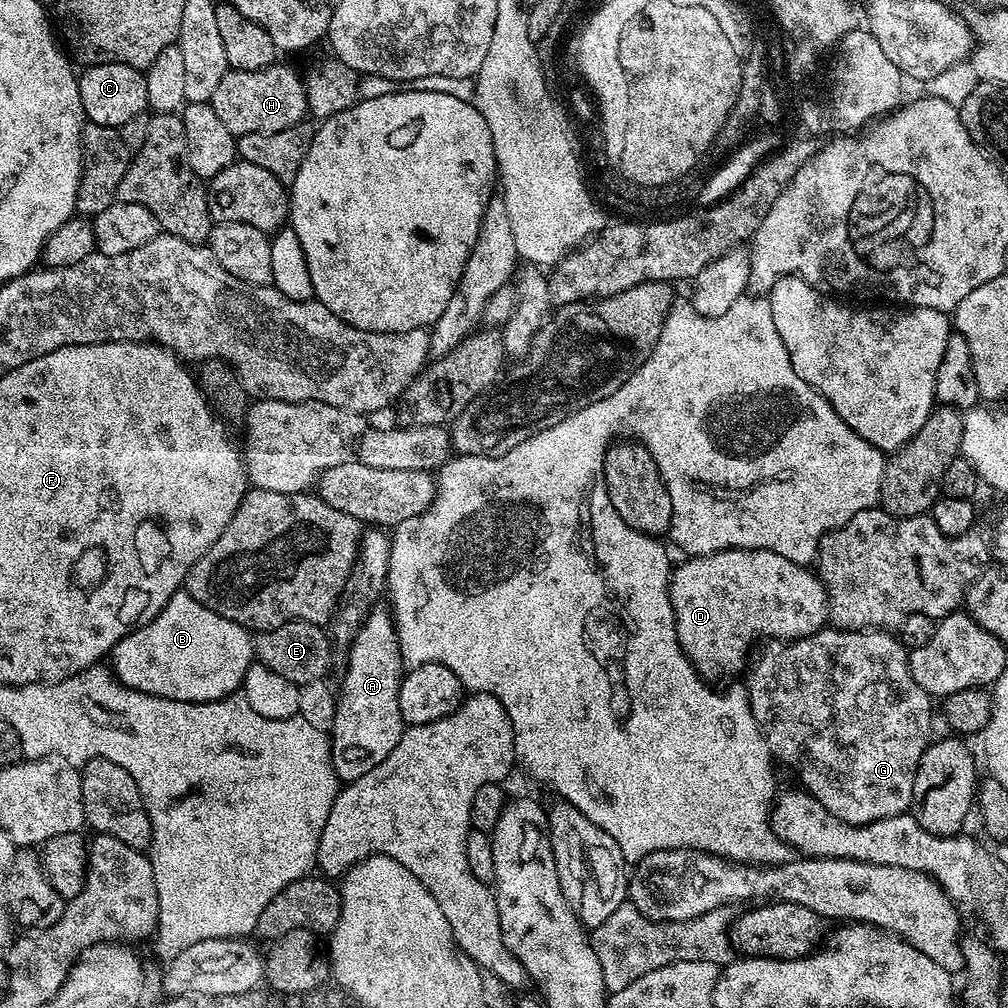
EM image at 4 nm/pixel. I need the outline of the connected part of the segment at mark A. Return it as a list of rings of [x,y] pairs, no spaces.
[[[376,606],[364,618],[352,643],[347,645],[348,665],[344,668],[344,681],[338,688],[334,726],[330,733],[332,769],[341,782],[357,780],[362,774],[374,770],[386,754],[398,746],[405,722],[398,710],[398,690],[402,679],[400,647],[396,626],[387,607]]]

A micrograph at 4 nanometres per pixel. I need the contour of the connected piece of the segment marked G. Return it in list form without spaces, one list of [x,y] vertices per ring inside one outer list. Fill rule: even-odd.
[[[825,626],[819,632],[803,636],[797,640],[785,642],[769,639],[765,644],[768,645],[761,650],[760,657],[757,660],[755,657],[747,669],[748,684],[746,683],[746,691],[754,718],[766,738],[773,757],[779,763],[781,760],[786,767],[793,768],[796,771],[797,778],[804,783],[801,784],[803,791],[808,792],[818,802],[822,802],[822,806],[826,806],[826,810],[830,810],[830,814],[834,814],[834,818],[842,818],[842,822],[869,824],[870,822],[878,822],[887,816],[907,813],[912,807],[914,778],[918,770],[918,762],[922,758],[922,754],[928,749],[930,737],[933,735],[931,718],[934,715],[934,709],[932,709],[933,697],[929,696],[926,690],[922,690],[922,686],[918,686],[918,682],[914,682],[914,674],[910,674],[909,649],[905,648],[899,639],[888,630],[851,632],[845,628],[831,626]]]

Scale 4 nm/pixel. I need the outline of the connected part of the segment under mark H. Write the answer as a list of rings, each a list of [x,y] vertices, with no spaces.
[[[283,62],[262,70],[230,70],[218,82],[210,101],[214,114],[234,137],[255,132],[277,132],[301,123],[309,115],[305,81]]]

